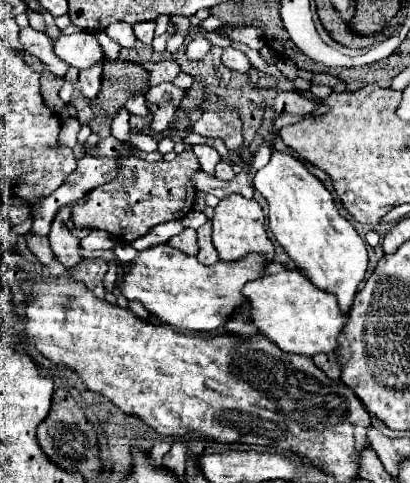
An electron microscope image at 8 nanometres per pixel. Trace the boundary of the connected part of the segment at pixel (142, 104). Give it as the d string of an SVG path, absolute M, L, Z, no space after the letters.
M143 93L139 95L133 95L127 103L125 103L125 109L133 115L147 115L147 109L149 109L149 101Z

